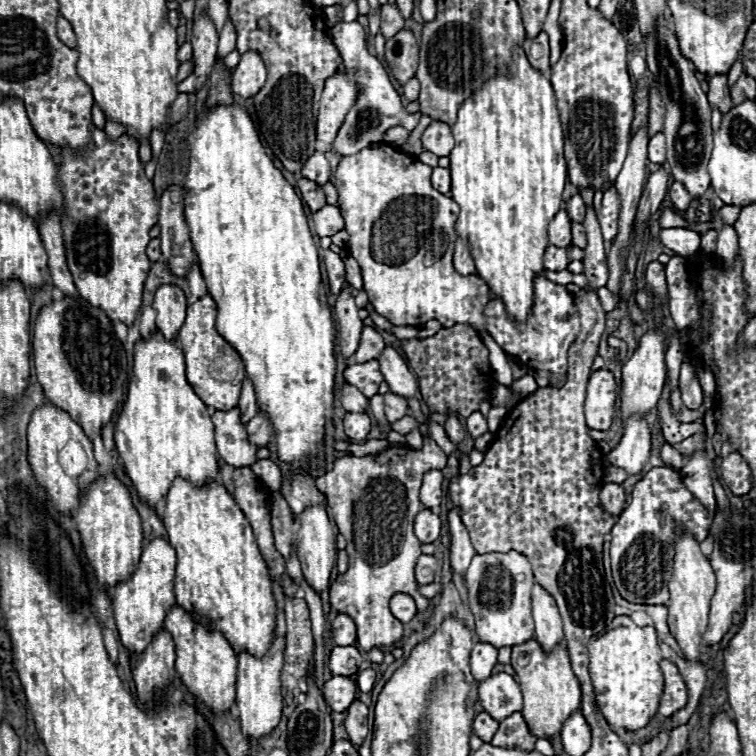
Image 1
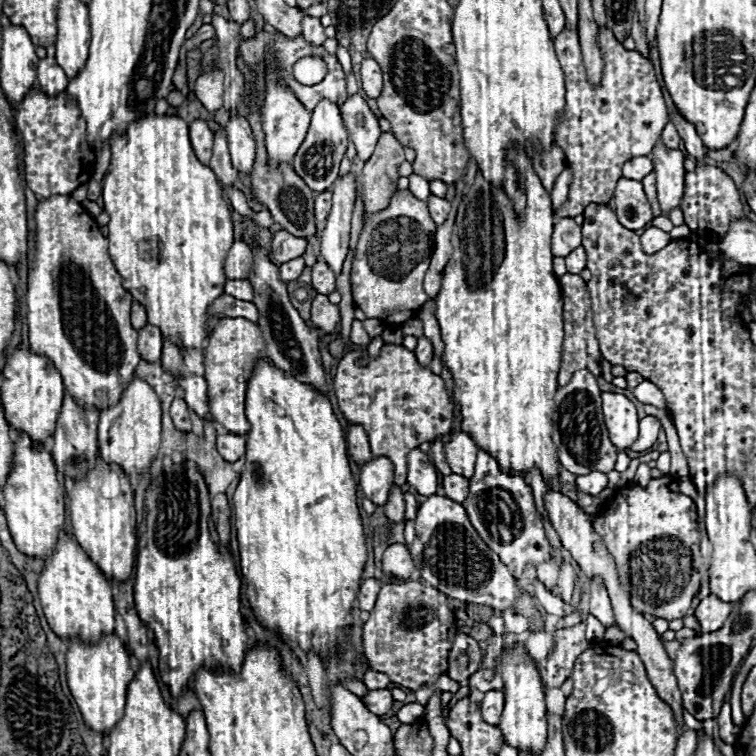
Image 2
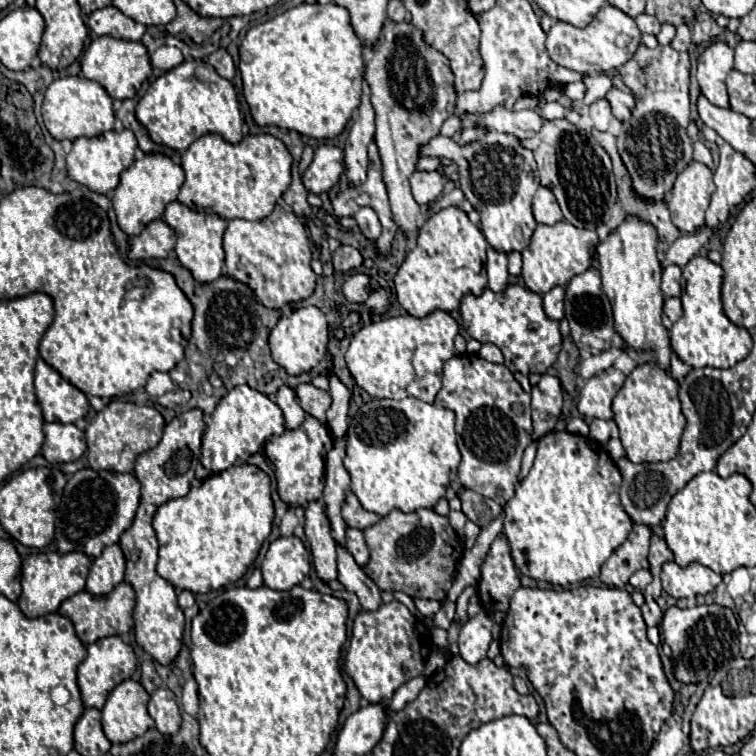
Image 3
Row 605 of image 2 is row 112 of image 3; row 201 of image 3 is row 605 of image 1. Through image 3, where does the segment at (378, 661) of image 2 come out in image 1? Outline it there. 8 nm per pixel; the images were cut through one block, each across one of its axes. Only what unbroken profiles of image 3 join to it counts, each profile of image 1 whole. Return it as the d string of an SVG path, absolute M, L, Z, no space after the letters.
M396 594L392 600L390 600L390 612L402 622L410 622L414 616L416 616L416 604L414 600L408 596L408 594Z

